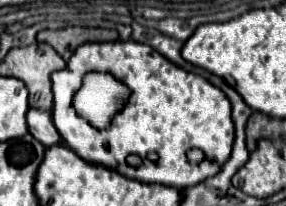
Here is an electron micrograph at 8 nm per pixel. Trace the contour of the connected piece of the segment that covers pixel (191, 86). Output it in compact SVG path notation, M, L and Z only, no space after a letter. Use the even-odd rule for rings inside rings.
M129 41L113 43L87 43L77 47L77 53L67 61L63 71L53 73L53 123L57 125L65 143L85 161L107 165L129 179L143 183L161 183L177 189L197 185L207 177L221 171L221 165L231 155L235 139L235 127L231 121L231 103L227 95L209 83L207 79L175 67L161 53L149 45ZM99 71L109 73L125 87L129 87L129 101L117 111L109 123L109 129L97 129L89 121L77 115L73 107L73 95L83 83L83 75ZM199 147L205 151L205 161L193 165L187 161L187 151ZM137 153L143 157L141 167L129 167L123 157ZM157 153L157 161L149 161L147 155Z

